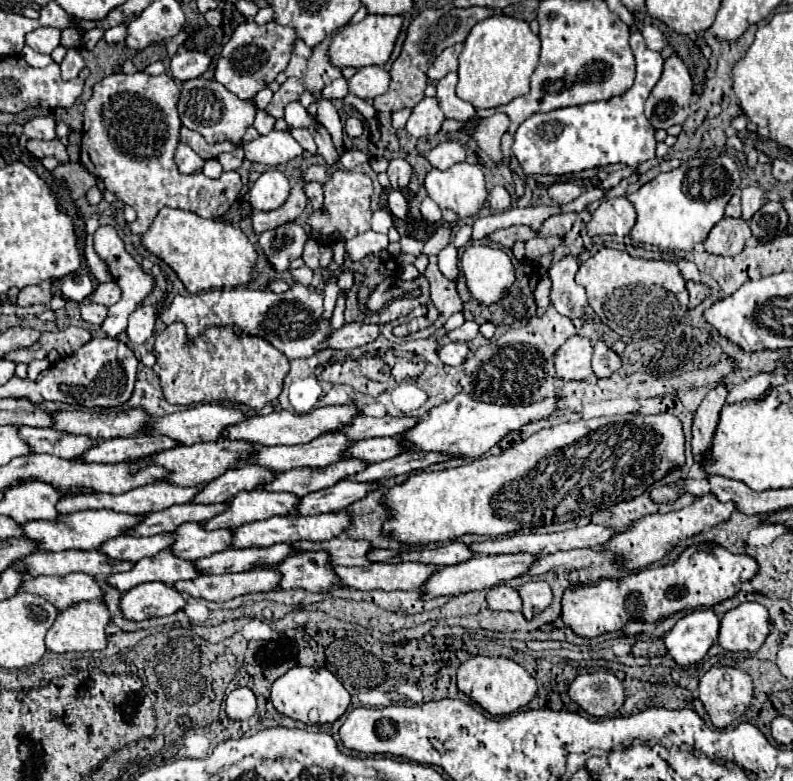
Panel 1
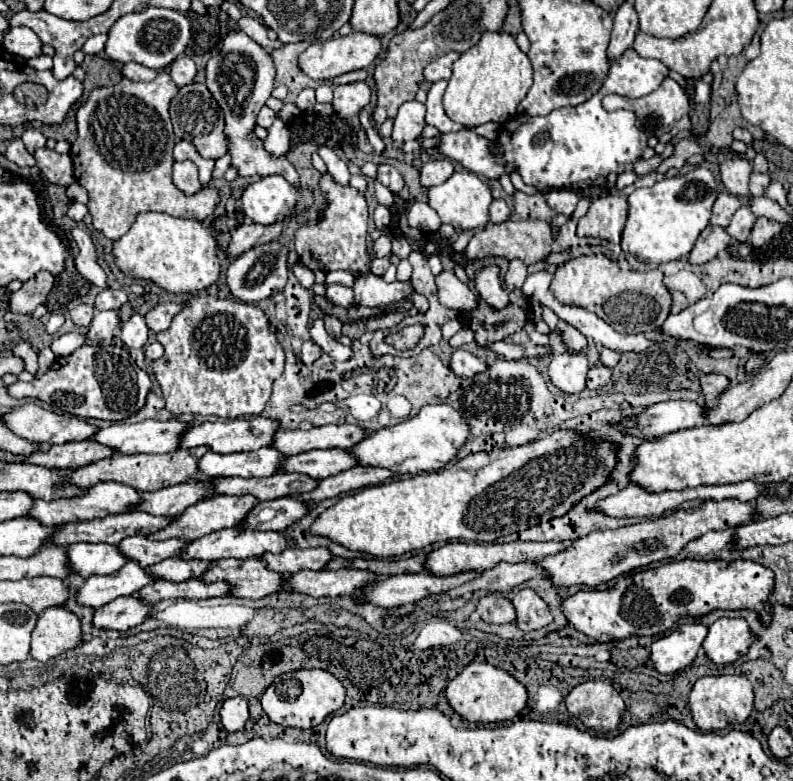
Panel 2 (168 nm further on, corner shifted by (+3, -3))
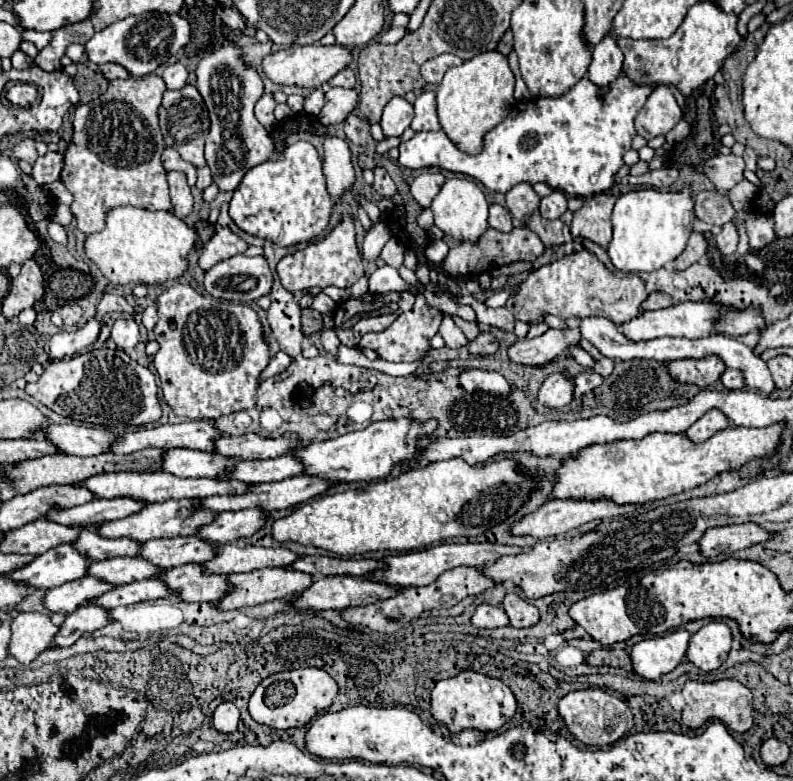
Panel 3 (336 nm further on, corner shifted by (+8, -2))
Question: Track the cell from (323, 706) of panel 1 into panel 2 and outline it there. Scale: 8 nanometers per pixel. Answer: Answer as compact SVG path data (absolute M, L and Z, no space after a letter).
M299 669L299 671L291 671L291 673L283 673L275 677L261 697L261 707L267 713L267 717L277 725L311 729L319 725L331 713L339 711L343 701L345 701L345 687L329 671Z

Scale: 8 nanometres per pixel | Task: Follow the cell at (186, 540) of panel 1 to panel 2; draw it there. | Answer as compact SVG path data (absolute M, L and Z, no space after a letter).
M145 535L125 537L125 539L121 539L121 543L117 543L117 547L121 547L121 551L125 551L125 557L129 561L139 563L141 567L159 563L159 561L169 559L169 557L177 557L185 549L185 545L187 543L181 539L151 541Z

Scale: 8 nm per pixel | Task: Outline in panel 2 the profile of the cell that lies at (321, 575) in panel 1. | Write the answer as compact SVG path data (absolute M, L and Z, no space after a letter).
M217 559L217 563L209 565L209 571L199 577L203 583L225 581L233 583L233 591L229 595L261 599L275 591L285 589L285 581L281 573L269 571L267 565L259 559Z

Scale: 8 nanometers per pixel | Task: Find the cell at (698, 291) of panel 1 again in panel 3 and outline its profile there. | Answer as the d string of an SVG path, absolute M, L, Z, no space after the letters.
M652 292L652 294L646 298L646 302L644 302L644 310L668 308L668 306L672 306L672 304L674 304L674 300L672 300L668 294L664 294L664 292Z

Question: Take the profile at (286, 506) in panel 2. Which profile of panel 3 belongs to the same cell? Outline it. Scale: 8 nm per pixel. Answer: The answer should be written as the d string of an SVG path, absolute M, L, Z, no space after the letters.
M262 508L220 512L212 524L200 528L198 536L216 544L230 544L238 538L248 538L256 534L260 528L264 528L266 520L268 520L268 512L264 512Z

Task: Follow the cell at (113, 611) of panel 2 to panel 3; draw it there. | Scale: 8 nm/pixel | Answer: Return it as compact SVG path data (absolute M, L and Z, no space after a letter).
M96 604L80 606L76 612L68 614L64 624L60 626L60 632L54 638L56 646L70 646L80 636L84 636L88 632L94 632L94 630L100 630L108 622L110 622L110 614L102 606L96 606Z

